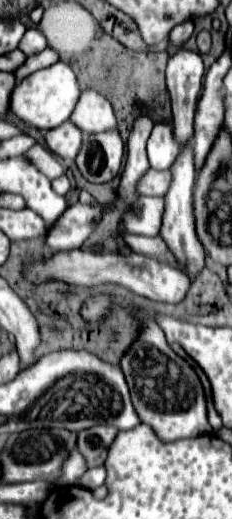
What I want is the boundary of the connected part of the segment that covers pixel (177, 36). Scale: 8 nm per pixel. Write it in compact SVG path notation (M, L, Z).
M189 19L189 21L185 21L185 23L175 25L175 27L173 27L173 31L169 33L171 43L173 43L173 45L177 45L177 47L179 47L179 45L183 45L183 43L193 35L193 27L195 27L195 25L193 25L193 21L191 21L191 19Z

